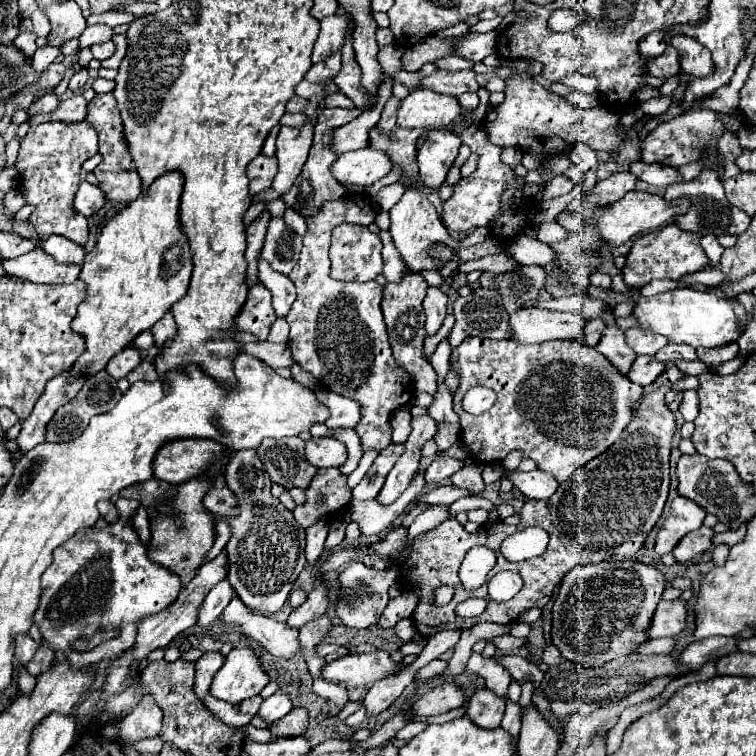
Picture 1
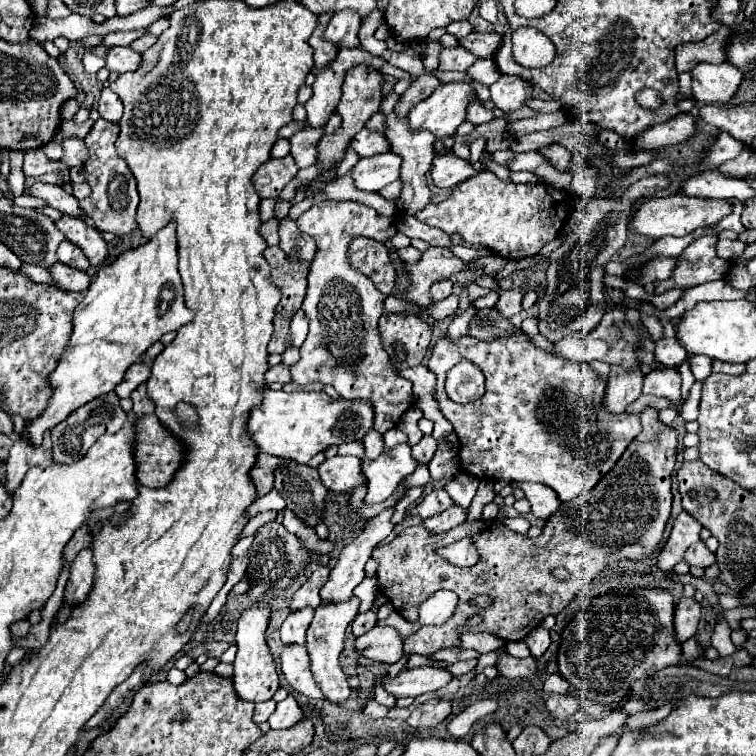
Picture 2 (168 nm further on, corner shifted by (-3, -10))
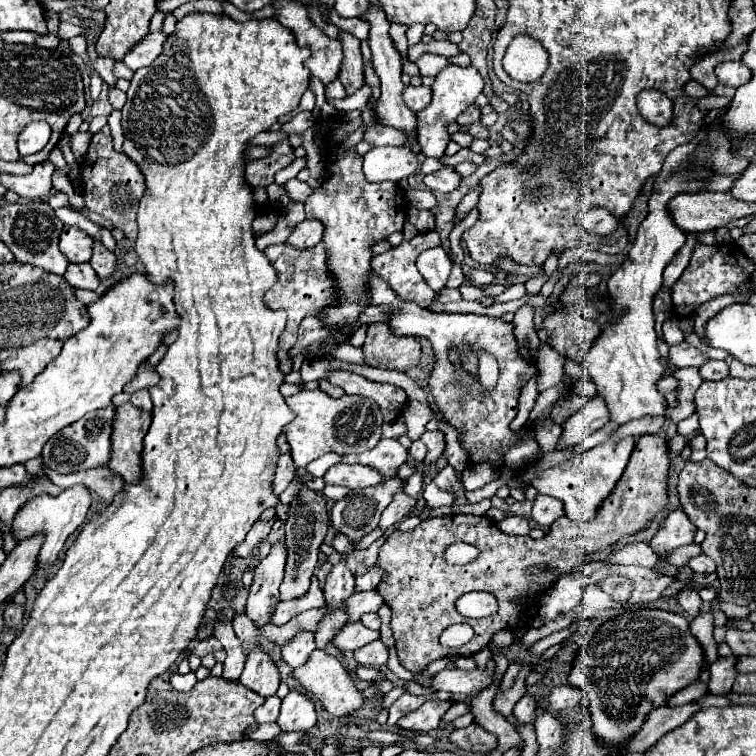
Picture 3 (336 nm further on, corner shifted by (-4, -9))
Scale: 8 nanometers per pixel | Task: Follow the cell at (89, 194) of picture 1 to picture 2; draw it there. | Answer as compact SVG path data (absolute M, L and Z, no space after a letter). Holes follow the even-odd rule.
M38 182L30 188L30 194L36 196L36 198L42 198L46 200L46 204L50 204L52 208L68 214L68 216L74 216L74 218L82 218L82 220L88 220L90 216L80 208L80 200L66 192L62 186L54 186L54 184L44 184L44 182Z

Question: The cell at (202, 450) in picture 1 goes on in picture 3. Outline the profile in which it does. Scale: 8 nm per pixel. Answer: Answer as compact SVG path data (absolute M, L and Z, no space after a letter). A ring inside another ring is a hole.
M131 403L115 407L111 433L109 469L123 481L139 481L141 445L151 425L151 413L133 407Z

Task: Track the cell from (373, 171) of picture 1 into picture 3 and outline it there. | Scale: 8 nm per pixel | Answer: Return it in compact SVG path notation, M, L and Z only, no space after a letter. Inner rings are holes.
M373 147L363 157L363 173L371 183L407 179L417 165L417 155L409 147Z

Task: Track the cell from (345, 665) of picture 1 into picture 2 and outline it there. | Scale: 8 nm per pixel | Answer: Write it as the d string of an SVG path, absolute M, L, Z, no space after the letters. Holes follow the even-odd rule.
M404 668L396 678L392 676L382 676L378 682L382 682L382 686L394 696L394 698L402 698L402 696L420 696L426 692L436 692L440 688L444 688L450 682L452 674L448 670L438 670L438 668Z

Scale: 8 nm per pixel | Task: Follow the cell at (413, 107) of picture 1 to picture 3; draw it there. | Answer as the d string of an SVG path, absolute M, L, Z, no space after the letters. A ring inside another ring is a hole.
M447 65L445 69L441 69L435 77L435 83L433 83L433 99L431 99L431 105L423 111L417 113L419 117L419 127L417 127L417 133L419 133L419 145L421 145L421 153L425 157L433 157L433 159L439 159L443 157L445 153L445 147L449 143L449 133L447 133L447 123L455 121L459 113L463 113L473 101L475 97L483 91L483 77L479 75L479 71L469 65L469 67L457 67L457 65Z

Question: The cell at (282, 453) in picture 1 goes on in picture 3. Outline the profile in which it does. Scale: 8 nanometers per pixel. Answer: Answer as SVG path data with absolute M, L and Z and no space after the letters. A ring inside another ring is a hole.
M303 487L299 499L295 499L289 505L289 519L285 523L285 541L287 541L287 565L285 565L285 577L279 587L279 599L289 601L305 595L309 591L311 575L317 563L317 553L319 545L323 543L329 527L329 513L327 513L327 503L321 495L315 491Z

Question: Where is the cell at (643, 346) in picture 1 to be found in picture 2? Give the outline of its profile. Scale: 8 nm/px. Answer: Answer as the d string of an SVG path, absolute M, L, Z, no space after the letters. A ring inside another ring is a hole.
M660 338L654 342L654 356L664 366L680 366L688 354L682 350L676 338Z

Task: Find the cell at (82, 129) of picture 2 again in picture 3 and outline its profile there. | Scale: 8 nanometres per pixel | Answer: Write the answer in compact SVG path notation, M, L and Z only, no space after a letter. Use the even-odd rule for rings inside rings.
M75 133L71 135L71 151L75 155L75 161L81 163L83 161L83 155L87 153L87 147L89 147L89 141L91 141L91 133Z

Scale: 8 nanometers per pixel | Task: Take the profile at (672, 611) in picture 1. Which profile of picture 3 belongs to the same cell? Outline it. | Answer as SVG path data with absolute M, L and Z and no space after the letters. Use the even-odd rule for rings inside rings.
M683 589L677 593L677 603L691 615L697 617L699 615L699 607L701 607L701 597L695 589Z

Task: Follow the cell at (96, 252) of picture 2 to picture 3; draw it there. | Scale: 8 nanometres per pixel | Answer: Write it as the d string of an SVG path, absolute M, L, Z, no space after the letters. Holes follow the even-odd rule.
M99 241L93 243L93 257L89 263L101 279L105 279L117 271L117 257L111 251L107 251Z

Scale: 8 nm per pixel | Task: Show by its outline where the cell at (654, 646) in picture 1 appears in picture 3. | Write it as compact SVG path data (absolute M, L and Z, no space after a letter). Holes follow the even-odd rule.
M719 657L715 663L709 665L709 693L713 695L725 695L731 691L731 685L737 677L737 669L735 669L735 657Z

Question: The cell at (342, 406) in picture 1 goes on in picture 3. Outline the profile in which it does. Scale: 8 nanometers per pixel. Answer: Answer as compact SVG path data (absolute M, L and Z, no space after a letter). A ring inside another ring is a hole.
M381 439L375 449L344 455L342 462L346 464L361 463L361 465L379 469L387 481L397 475L397 467L403 465L405 459L407 459L407 449L397 439Z

